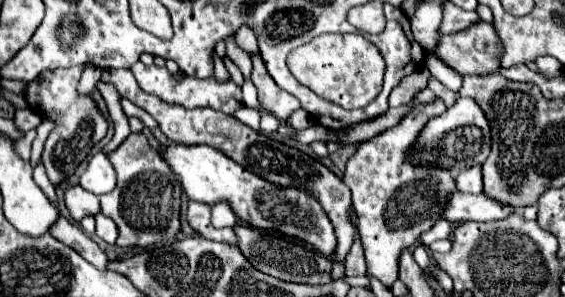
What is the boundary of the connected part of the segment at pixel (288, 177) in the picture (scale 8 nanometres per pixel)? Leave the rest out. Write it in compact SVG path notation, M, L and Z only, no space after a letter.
M105 69L101 75L101 81L113 83L121 97L129 99L137 107L145 109L159 125L159 129L165 133L167 139L173 143L183 143L183 145L193 145L193 143L203 143L213 149L219 149L227 157L231 157L235 163L243 165L247 171L255 173L257 177L265 177L265 181L271 181L273 185L281 187L295 187L295 189L305 189L305 193L311 193L321 205L327 217L333 223L335 235L337 235L337 257L339 261L345 261L345 255L353 243L353 237L357 229L349 221L349 207L351 207L351 193L347 185L331 171L327 169L321 161L305 155L303 151L289 147L281 141L275 141L259 131L253 131L251 127L243 125L231 115L225 115L221 111L215 111L211 107L199 107L199 109L185 109L181 105L171 105L155 95L143 93L139 89L133 73L129 69Z

